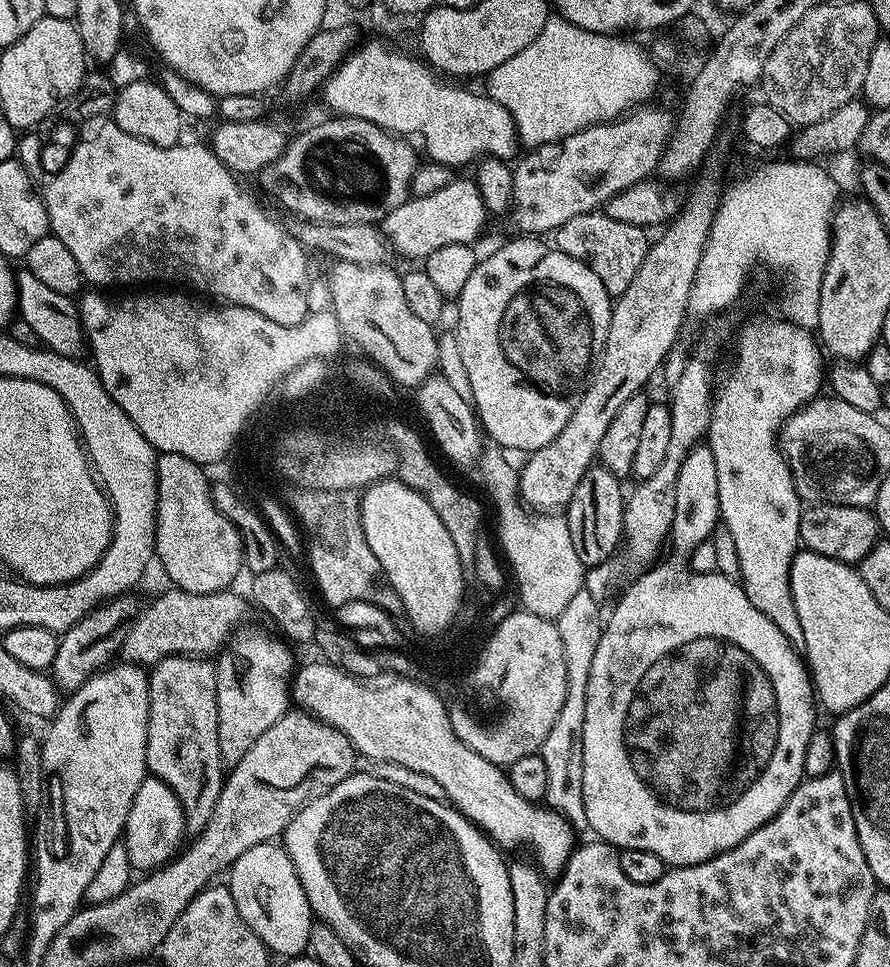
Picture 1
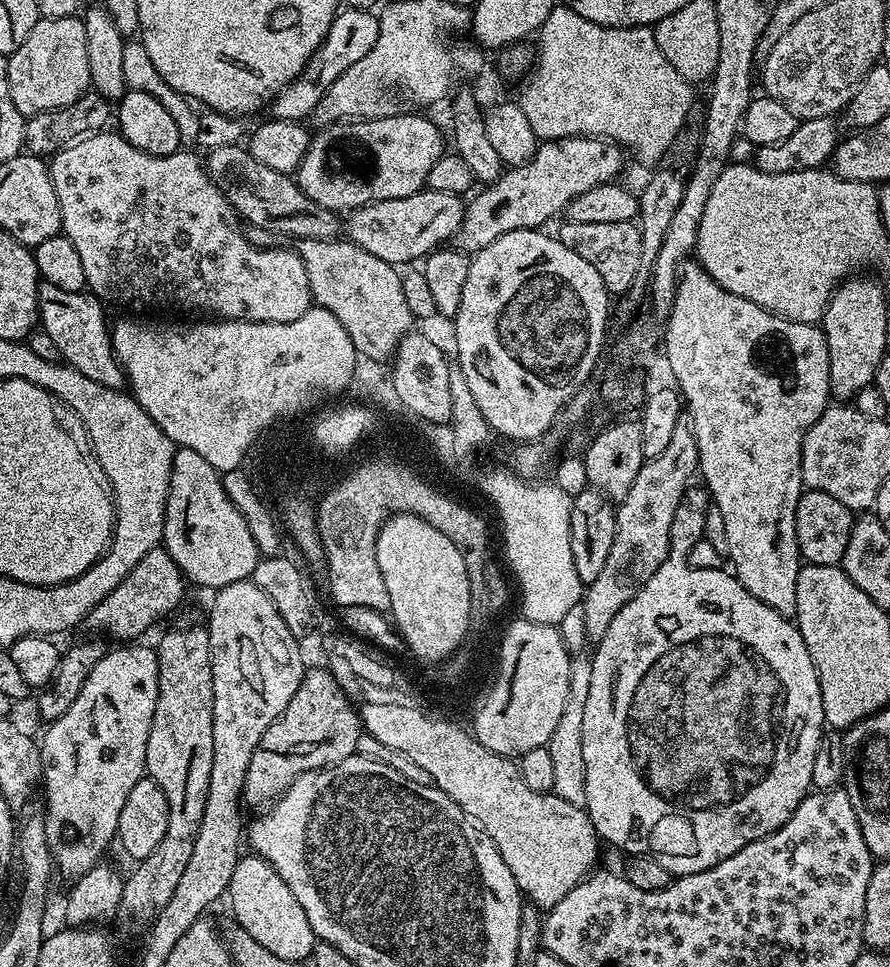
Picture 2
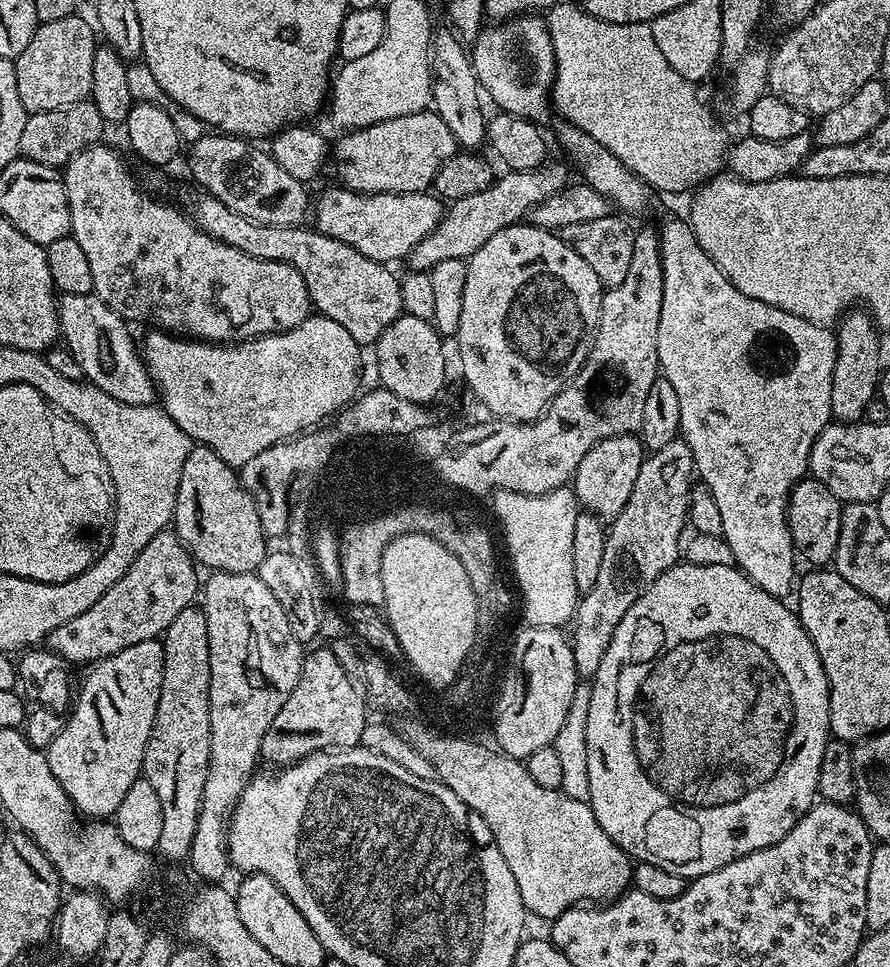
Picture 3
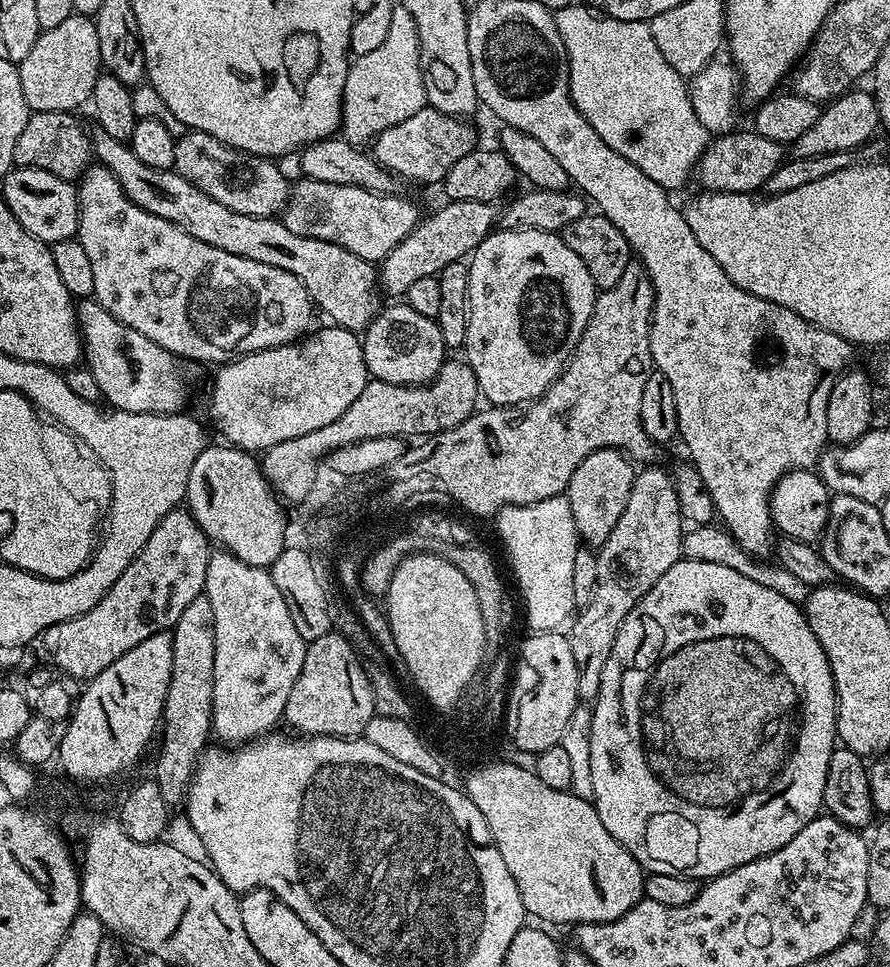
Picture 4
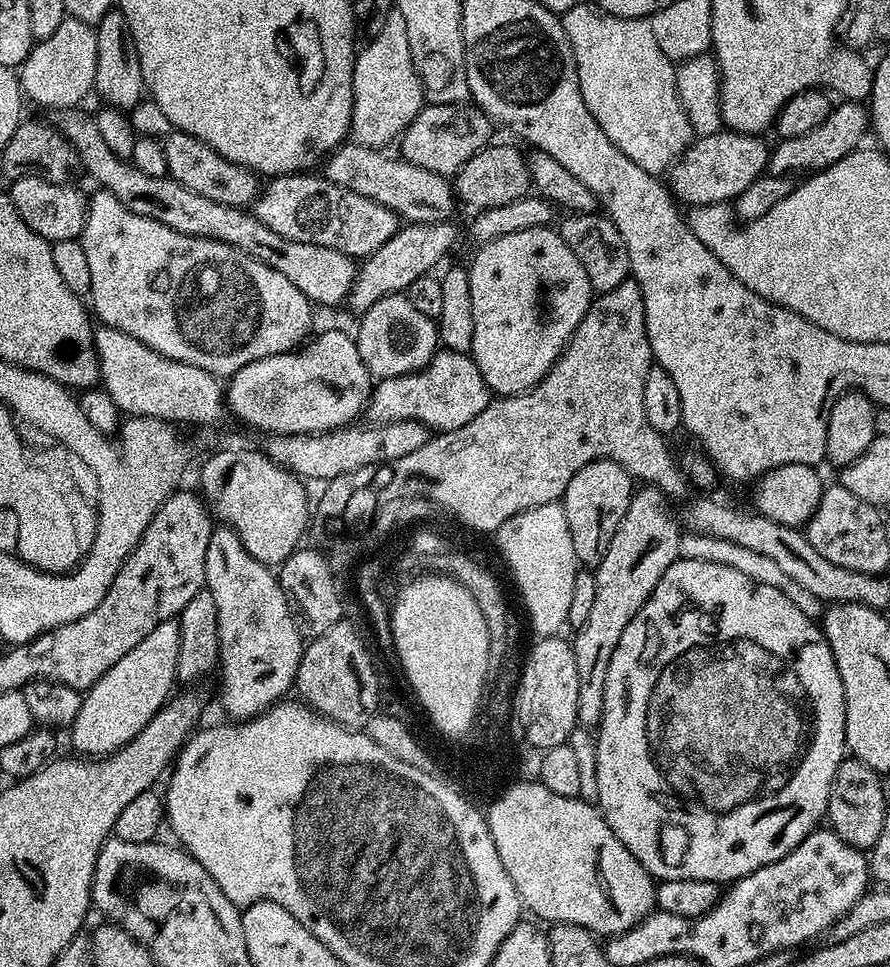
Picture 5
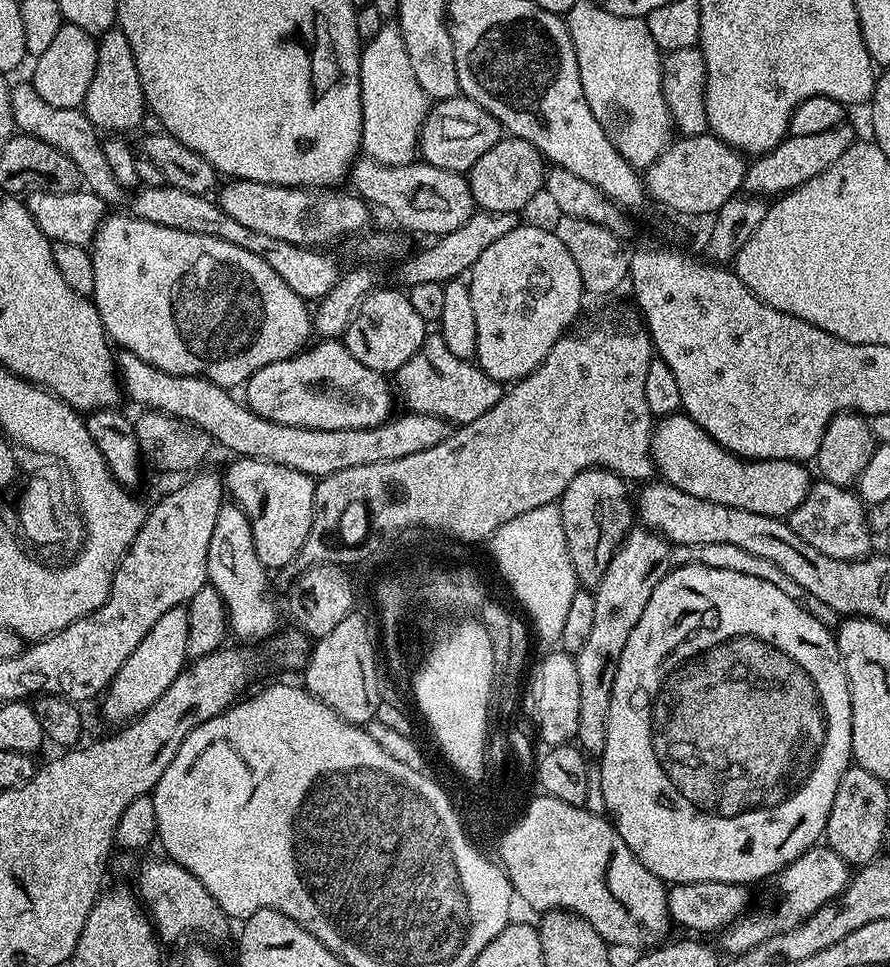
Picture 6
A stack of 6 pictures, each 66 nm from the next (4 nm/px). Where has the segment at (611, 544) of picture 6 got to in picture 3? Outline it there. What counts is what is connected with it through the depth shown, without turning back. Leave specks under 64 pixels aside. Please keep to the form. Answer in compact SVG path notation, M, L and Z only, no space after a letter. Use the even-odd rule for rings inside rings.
M636 434L611 436L590 446L582 462L578 463L574 477L577 505L605 522L615 520L618 514L622 514L622 506L626 506L630 490L634 490L634 482L638 479L638 470L645 455L646 449Z

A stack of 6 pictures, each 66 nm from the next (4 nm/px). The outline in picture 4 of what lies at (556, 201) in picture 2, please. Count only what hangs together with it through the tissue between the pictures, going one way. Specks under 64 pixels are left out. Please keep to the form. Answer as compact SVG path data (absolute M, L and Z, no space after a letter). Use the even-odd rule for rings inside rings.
M461 200L444 202L444 205L433 216L425 215L420 223L414 226L414 230L410 234L406 234L406 238L402 238L402 242L398 242L398 246L394 246L383 260L379 261L379 287L383 291L385 288L392 298L400 298L403 297L406 290L410 290L411 284L418 278L439 276L442 270L446 270L446 266L450 266L450 262L464 260L488 237L489 232L493 231L498 220L497 209L494 209L492 204L483 204L482 202L462 202Z

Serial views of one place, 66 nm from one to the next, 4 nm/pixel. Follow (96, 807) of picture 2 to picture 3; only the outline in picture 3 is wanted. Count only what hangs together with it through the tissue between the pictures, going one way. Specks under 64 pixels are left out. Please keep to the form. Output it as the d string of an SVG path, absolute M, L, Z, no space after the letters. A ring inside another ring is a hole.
M155 639L126 646L126 650L99 661L85 678L84 689L79 689L67 713L68 720L66 716L58 738L46 750L54 778L58 778L81 817L115 817L126 790L141 779L163 669L164 646Z

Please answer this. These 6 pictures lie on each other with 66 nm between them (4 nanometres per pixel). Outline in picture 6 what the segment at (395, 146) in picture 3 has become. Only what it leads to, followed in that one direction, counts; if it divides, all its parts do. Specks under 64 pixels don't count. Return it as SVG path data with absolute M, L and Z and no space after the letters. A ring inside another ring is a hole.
M463 94L454 98L435 101L428 109L428 116L420 128L419 155L423 163L438 166L438 170L450 170L466 174L502 138L499 122L478 102Z

